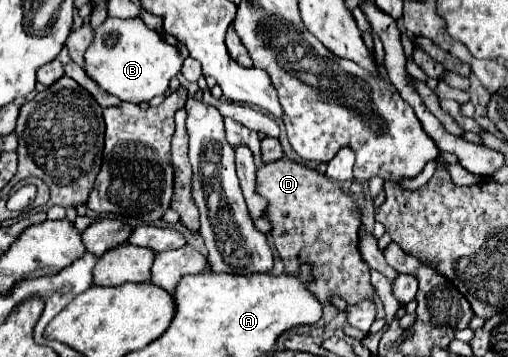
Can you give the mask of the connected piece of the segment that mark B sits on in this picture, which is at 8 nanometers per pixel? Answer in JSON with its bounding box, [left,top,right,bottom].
[85,17,183,103]

